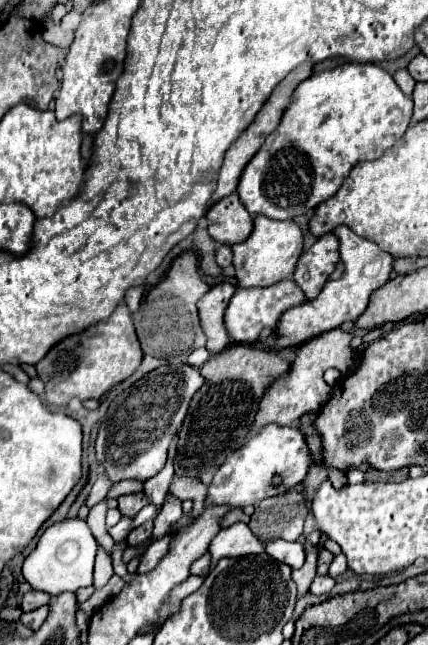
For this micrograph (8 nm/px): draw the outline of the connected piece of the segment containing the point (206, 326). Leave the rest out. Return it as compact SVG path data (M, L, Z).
M218 283L198 301L202 329L208 337L206 349L212 355L218 355L218 353L222 353L224 349L228 349L232 345L230 335L224 327L224 311L226 311L228 301L230 301L232 295L234 295L234 285Z

